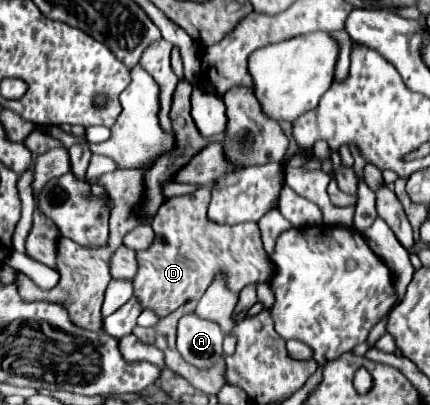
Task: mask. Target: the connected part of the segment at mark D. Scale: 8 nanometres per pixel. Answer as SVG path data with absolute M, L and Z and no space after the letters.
M210 185L198 187L192 195L170 197L158 209L158 215L152 221L156 237L146 251L138 253L138 273L134 275L134 297L142 309L150 309L158 317L166 317L182 303L200 299L218 271L226 271L236 293L248 283L266 283L270 267L268 255L262 249L258 225L218 225L208 219L208 205Z

